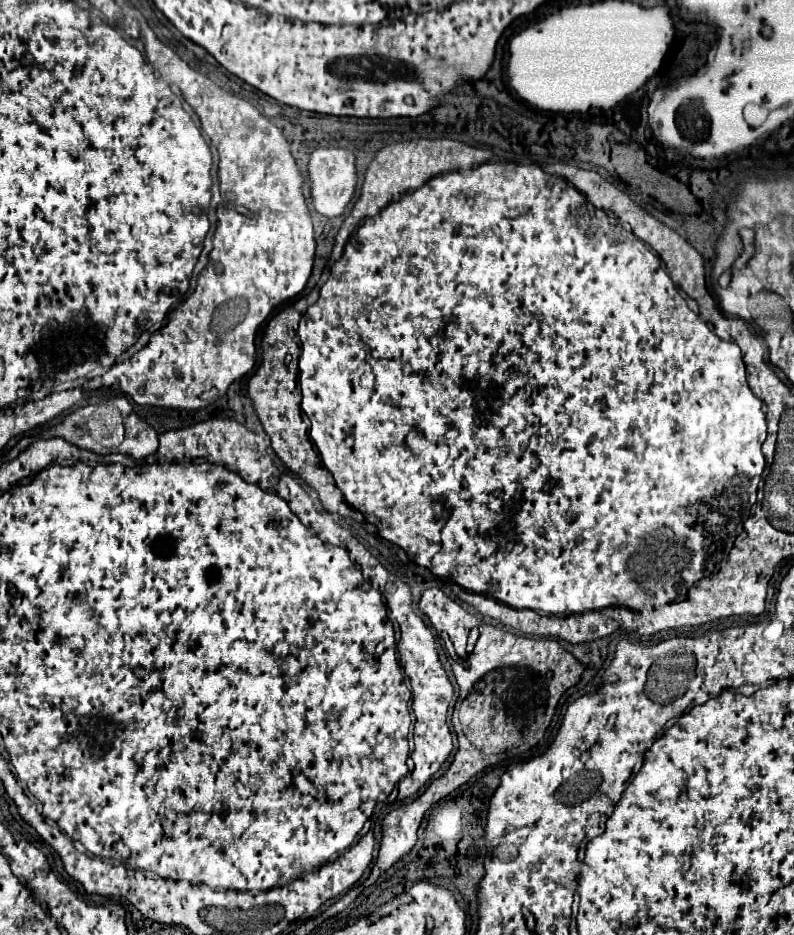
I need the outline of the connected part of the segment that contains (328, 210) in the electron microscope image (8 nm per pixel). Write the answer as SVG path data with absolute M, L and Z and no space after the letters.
M322 147L310 155L308 161L308 179L310 179L310 197L314 209L324 217L340 217L346 205L350 203L356 187L356 163L354 155L342 147Z

